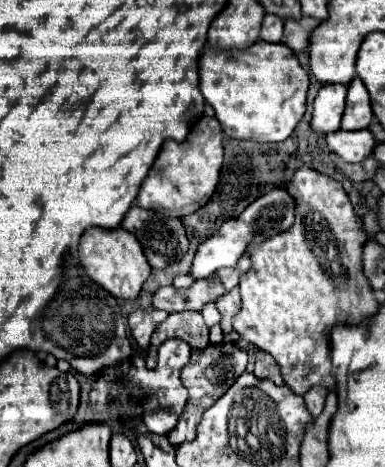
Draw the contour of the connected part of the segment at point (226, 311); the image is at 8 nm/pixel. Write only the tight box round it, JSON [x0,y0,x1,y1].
[215,287,241,343]

